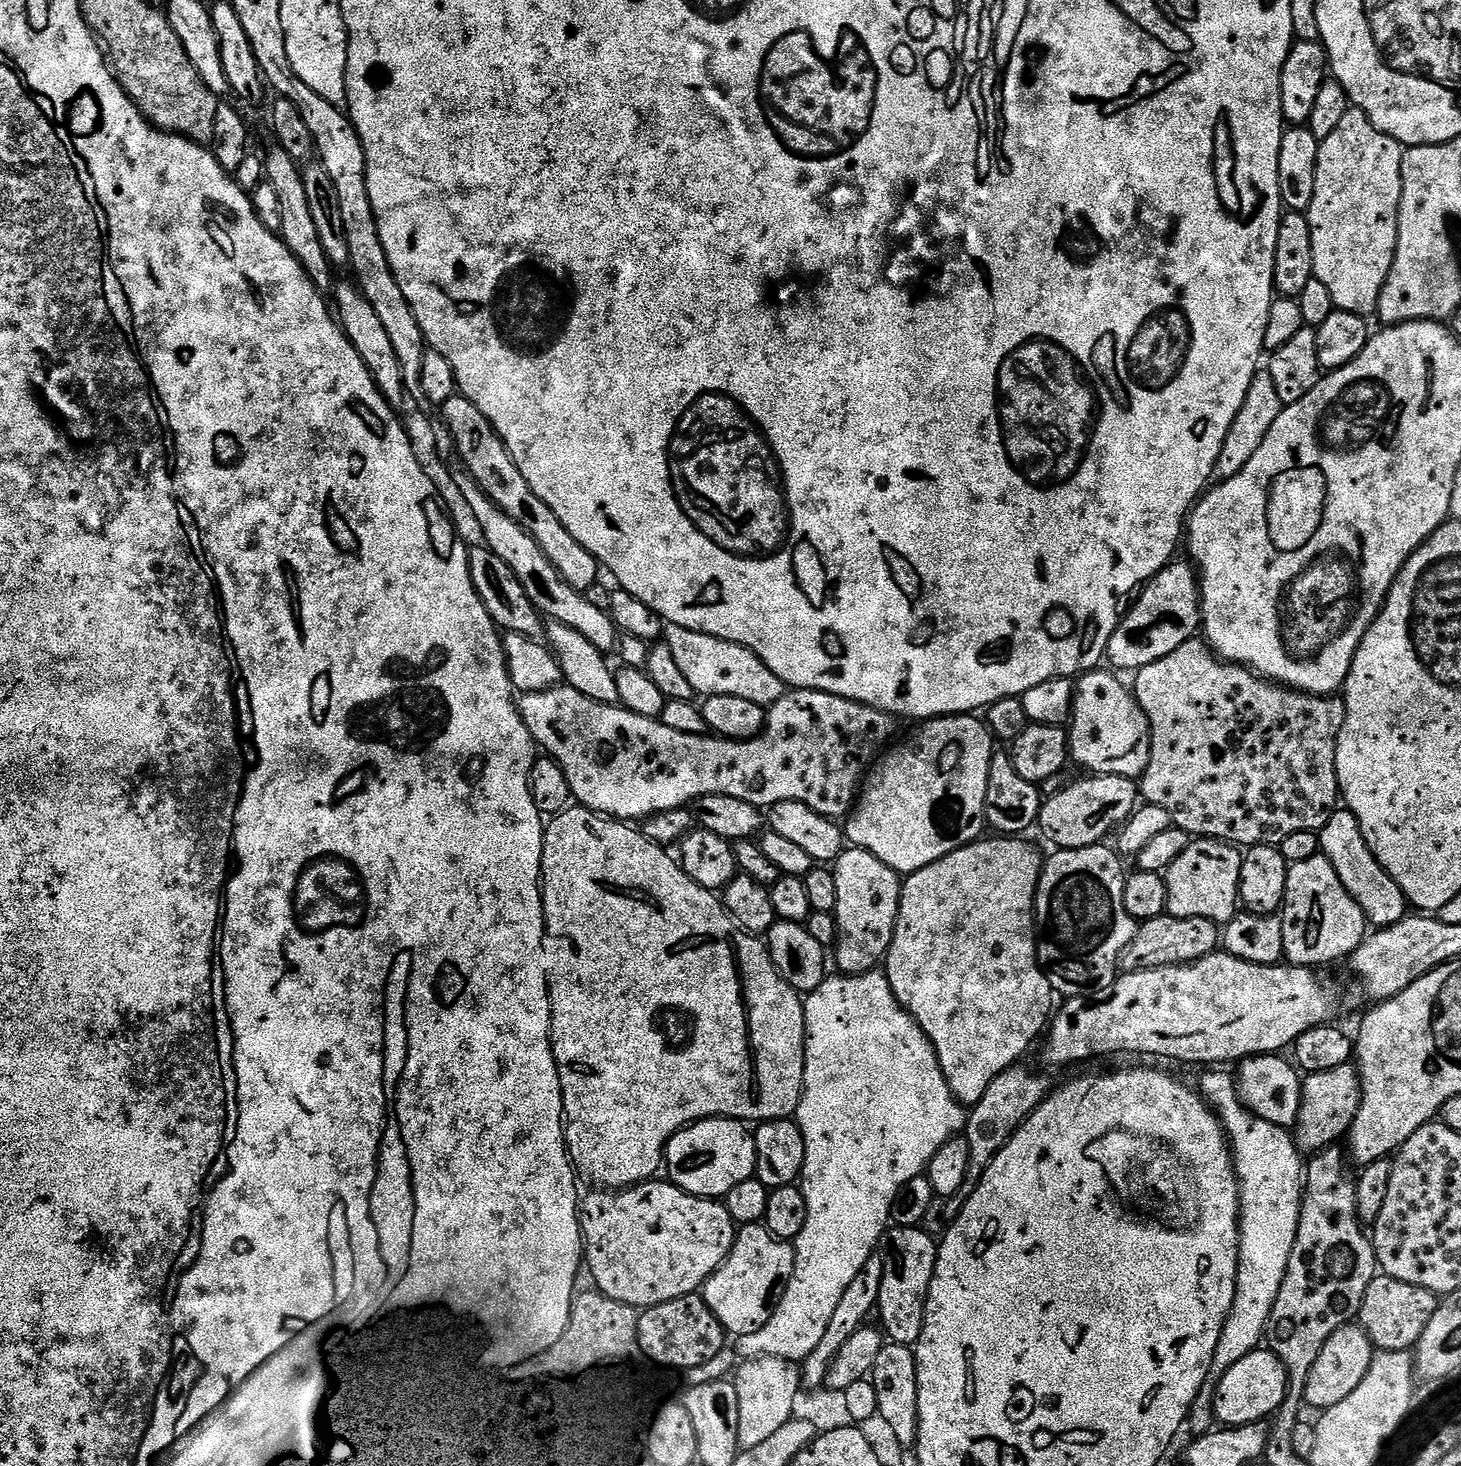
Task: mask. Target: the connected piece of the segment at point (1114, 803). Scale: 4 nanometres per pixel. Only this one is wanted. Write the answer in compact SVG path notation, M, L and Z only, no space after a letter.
M1095 774L1085 775L1085 780L1076 780L1069 788L1056 792L1052 797L1045 799L1040 805L1040 819L1038 828L1044 831L1044 836L1050 843L1061 848L1089 848L1101 843L1105 838L1111 837L1128 820L1138 807L1138 784L1125 776L1098 776Z

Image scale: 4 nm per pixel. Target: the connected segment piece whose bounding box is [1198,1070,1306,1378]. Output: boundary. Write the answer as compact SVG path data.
M1231 1071L1201 1072L1204 1073L1198 1083L1199 1091L1224 1125L1232 1160L1236 1163L1236 1176L1240 1179L1240 1261L1236 1293L1222 1338L1218 1338L1218 1350L1214 1350L1211 1370L1211 1375L1219 1378L1234 1366L1234 1362L1242 1362L1246 1354L1257 1351L1265 1343L1270 1314L1274 1302L1278 1302L1278 1290L1282 1290L1286 1266L1290 1266L1290 1254L1298 1234L1306 1164L1289 1129L1258 1118L1258 1114L1245 1106Z

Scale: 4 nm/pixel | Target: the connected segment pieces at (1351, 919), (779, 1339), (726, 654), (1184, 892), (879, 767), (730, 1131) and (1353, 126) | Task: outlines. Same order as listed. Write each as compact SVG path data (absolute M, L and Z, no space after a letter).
M1322 854L1289 867L1280 921L1284 960L1297 968L1313 970L1319 969L1319 964L1347 961L1370 932L1362 906L1350 898L1338 870Z
M873 970L871 972L863 972L860 976L849 976L847 974L832 974L825 975L823 982L818 985L812 992L807 993L803 997L804 1002L804 1089L800 1095L800 1105L796 1107L794 1113L794 1119L796 1125L802 1130L802 1138L804 1139L804 1145L806 1146L806 1154L804 1155L804 1171L802 1173L802 1187L804 1190L804 1197L806 1198L806 1226L802 1226L802 1234L798 1234L794 1241L794 1247L796 1250L796 1265L794 1266L794 1274L790 1278L790 1282L786 1286L786 1290L782 1294L782 1298L778 1302L778 1306L774 1310L774 1314L770 1318L770 1322L766 1322L766 1326L762 1326L754 1334L746 1334L745 1336L739 1337L738 1340L738 1351L739 1355L744 1358L755 1358L758 1356L774 1356L776 1358L786 1358L787 1360L795 1360L802 1362L808 1357L809 1354L814 1350L814 1346L818 1346L818 1342L822 1342L823 1336L826 1334L826 1330L830 1326L830 1318L834 1318L834 1309L838 1307L838 1302L842 1299L842 1294L846 1294L846 1289L850 1287L850 1282L854 1282L854 1278L858 1278L858 1274L862 1274L862 1266L866 1266L866 1262L873 1254L881 1247L882 1241L886 1236L886 1229L890 1224L890 1217L892 1215L892 1203L894 1198L898 1194L898 1190L902 1190L902 1186L906 1186L906 1182L910 1182L914 1177L921 1175L927 1169L930 1158L934 1158L934 1154L938 1154L938 1150L942 1150L942 1146L948 1140L952 1139L953 1136L961 1135L966 1128L966 1108L965 1105L961 1104L956 1096L950 1090L950 1086L946 1082L944 1077L944 1071L942 1066L938 1062L936 1057L936 1051L934 1046L930 1042L930 1038L925 1032L920 1029L918 1022L904 1009L904 1007L896 1000L896 995L892 992L892 987L888 981L887 975L883 971Z
M668 624L662 633L663 643L670 646L674 662L678 664L685 678L696 694L705 697L718 694L734 694L734 698L747 698L749 702L771 706L784 696L786 685L759 660L749 648L738 646L734 642L719 640L694 630L686 630L677 624Z
M1196 838L1166 873L1168 886L1167 915L1178 918L1206 918L1223 926L1238 915L1240 871L1244 857L1239 847L1222 840Z
M961 714L958 716L938 716L935 720L923 721L917 727L920 729L909 740L902 741L897 748L889 747L867 769L866 775L863 777L862 787L858 792L858 799L852 811L848 813L846 823L843 825L847 843L853 848L861 848L870 854L874 854L874 858L878 858L886 866L890 866L897 874L911 874L922 870L926 866L930 866L934 862L938 862L943 856L948 856L954 850L964 848L968 844L974 844L981 839L983 832L980 831L986 828L986 817L984 814L986 810L986 786L990 778L990 762L994 755L994 747L992 748L994 737L988 731L987 723L981 717L979 720L978 717L979 715L976 714Z
M712 1117L698 1120L680 1129L668 1140L665 1148L665 1167L671 1183L678 1185L691 1196L704 1196L708 1199L721 1199L738 1186L739 1182L753 1179L756 1172L757 1150L755 1135L743 1121L728 1117Z
M1355 106L1349 107L1342 122L1338 122L1338 130L1334 130L1330 138L1320 141L1314 202L1310 202L1306 215L1314 246L1314 279L1330 290L1332 303L1341 312L1365 318L1376 312L1382 286L1388 281L1390 266L1396 257L1404 154L1405 149L1398 141L1373 126L1370 118Z

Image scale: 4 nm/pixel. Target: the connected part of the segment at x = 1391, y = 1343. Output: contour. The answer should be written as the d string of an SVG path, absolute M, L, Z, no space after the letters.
M1377 1274L1370 1286L1366 1286L1366 1298L1362 1298L1358 1323L1371 1338L1373 1349L1407 1352L1415 1349L1426 1326L1430 1326L1430 1318L1434 1318L1437 1307L1436 1293L1422 1290L1422 1286L1410 1286L1410 1282L1398 1282L1398 1278Z

